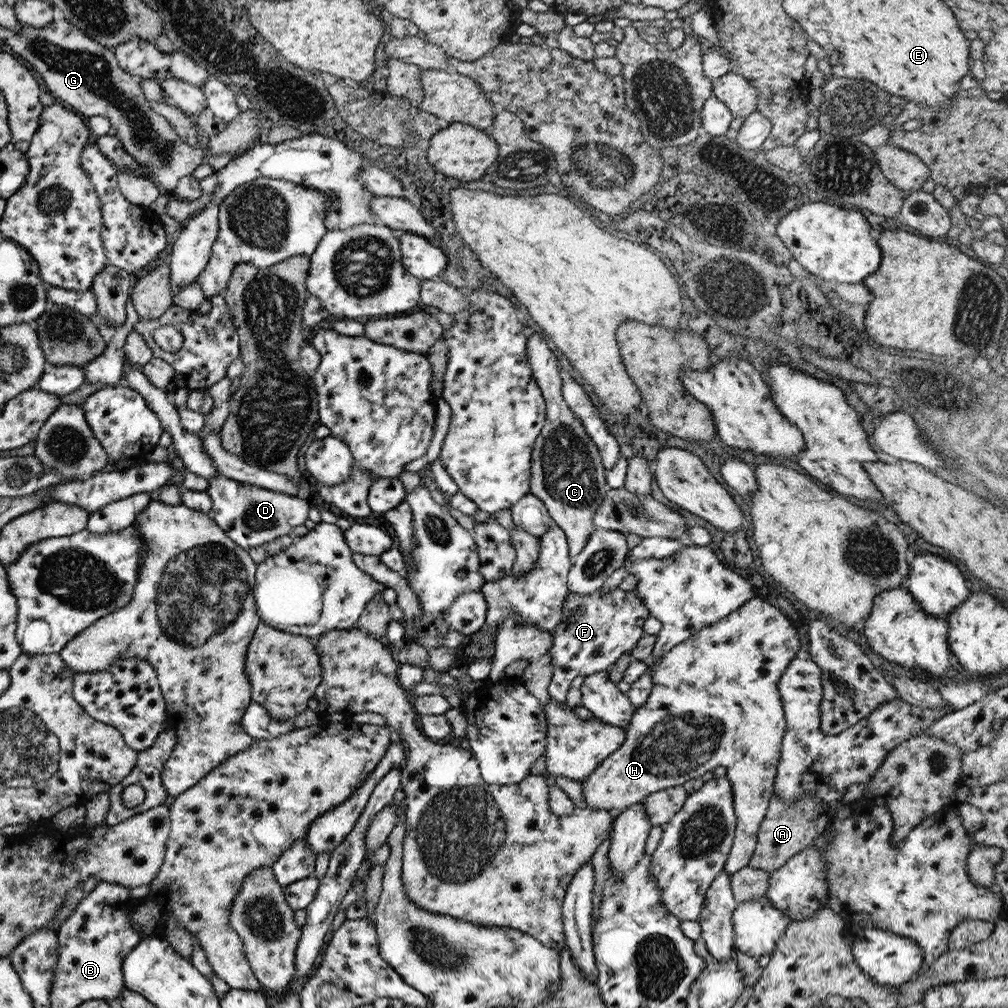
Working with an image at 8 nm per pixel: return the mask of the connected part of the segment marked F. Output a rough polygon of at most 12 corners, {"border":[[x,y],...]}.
{"border":[[633,591],[569,592],[546,652],[550,699],[641,638]]}

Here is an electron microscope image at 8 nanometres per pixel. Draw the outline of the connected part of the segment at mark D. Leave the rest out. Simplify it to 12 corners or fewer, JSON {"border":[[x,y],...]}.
{"border":[[221,475],[213,519],[246,550],[289,535],[307,501]]}

